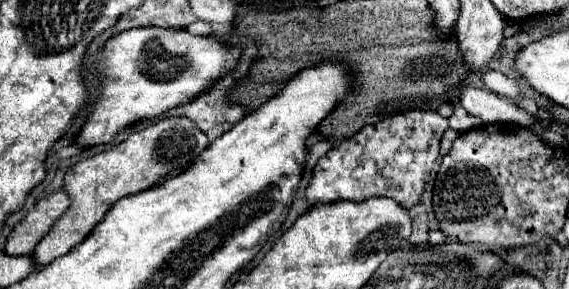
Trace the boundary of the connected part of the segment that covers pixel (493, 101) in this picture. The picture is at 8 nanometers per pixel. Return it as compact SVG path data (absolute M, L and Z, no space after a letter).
M463 88L459 96L459 104L471 114L481 118L485 124L505 124L505 122L517 122L521 126L531 126L533 118L525 114L521 108L517 108L507 98L499 98L487 88Z

